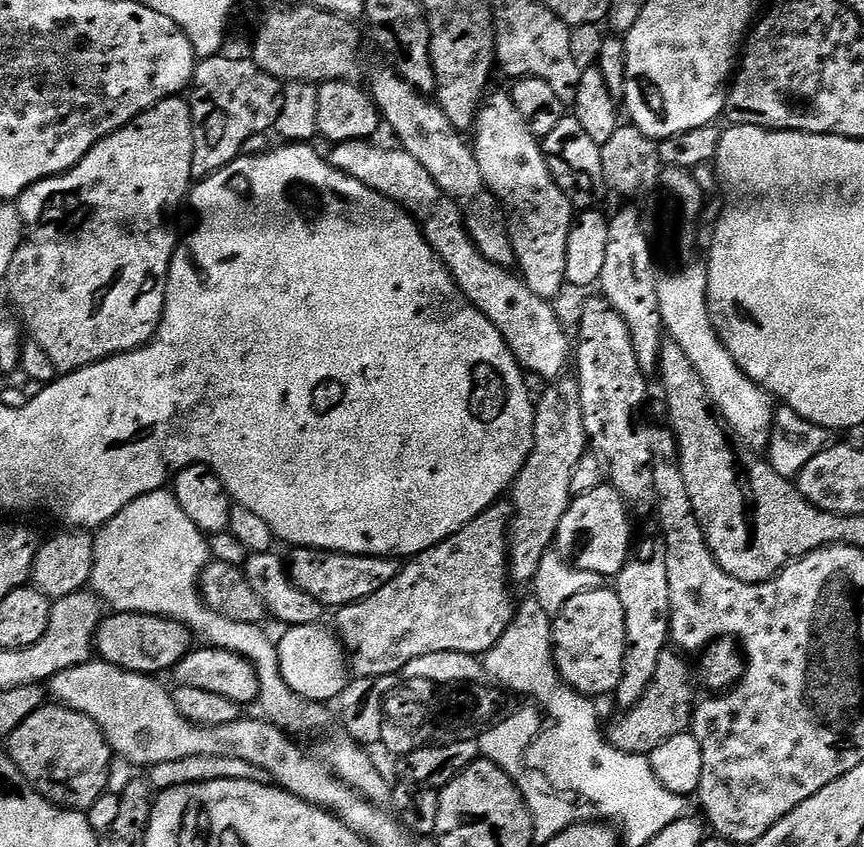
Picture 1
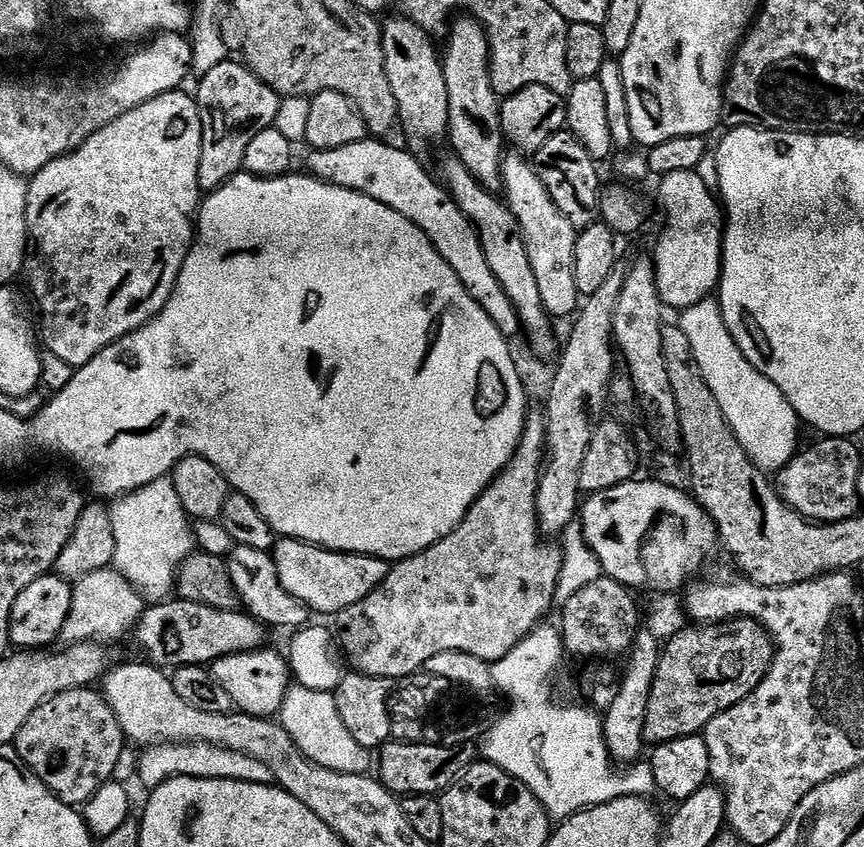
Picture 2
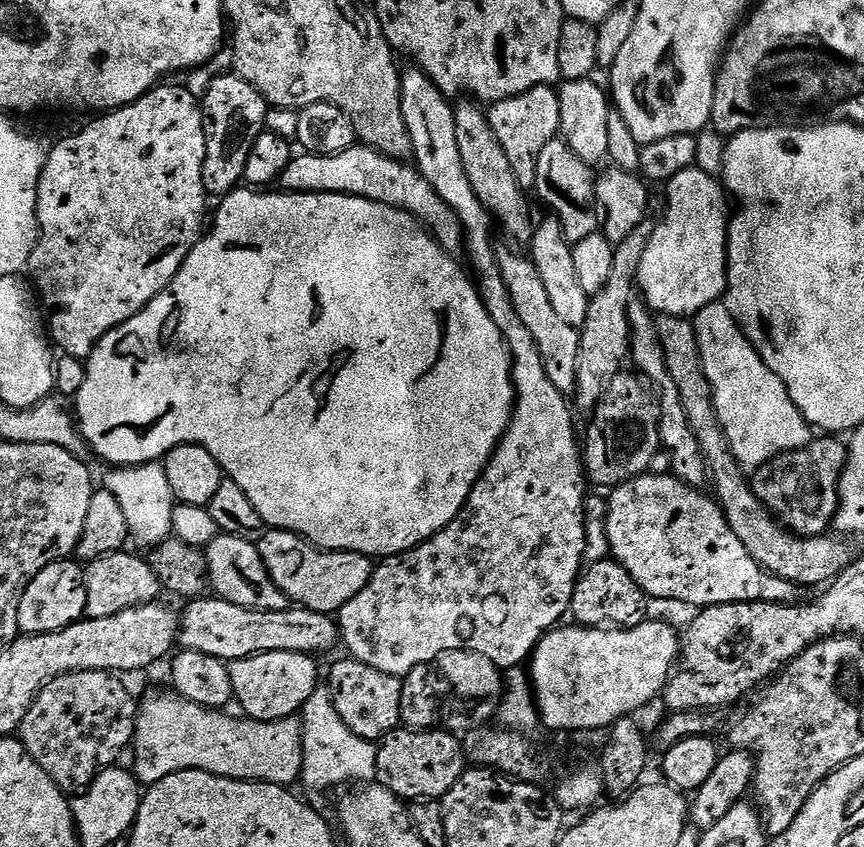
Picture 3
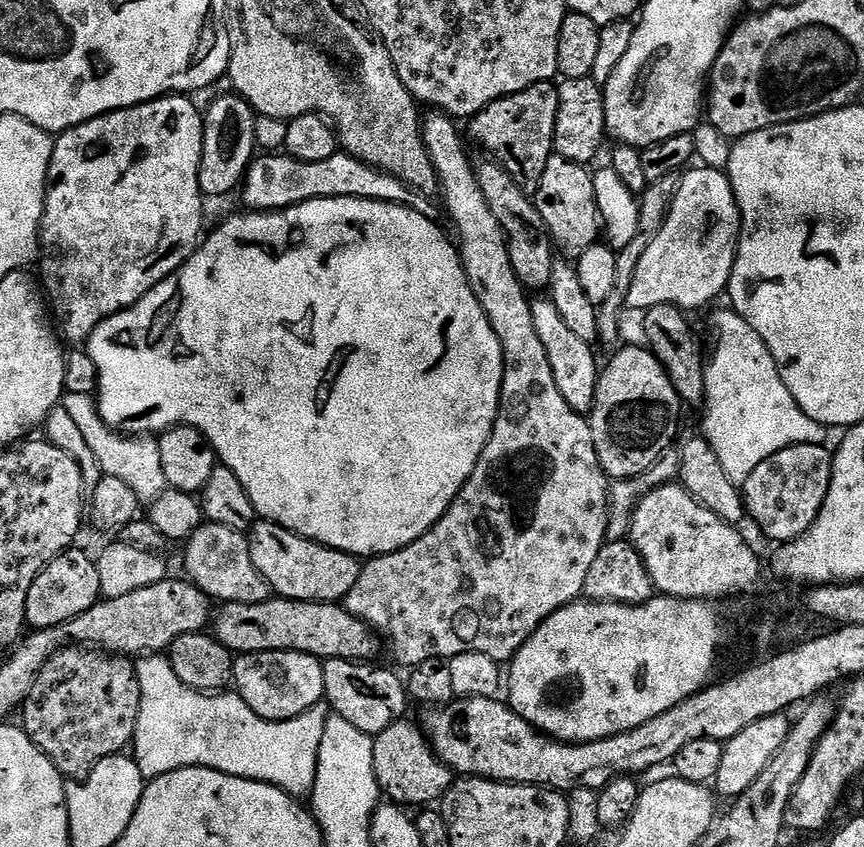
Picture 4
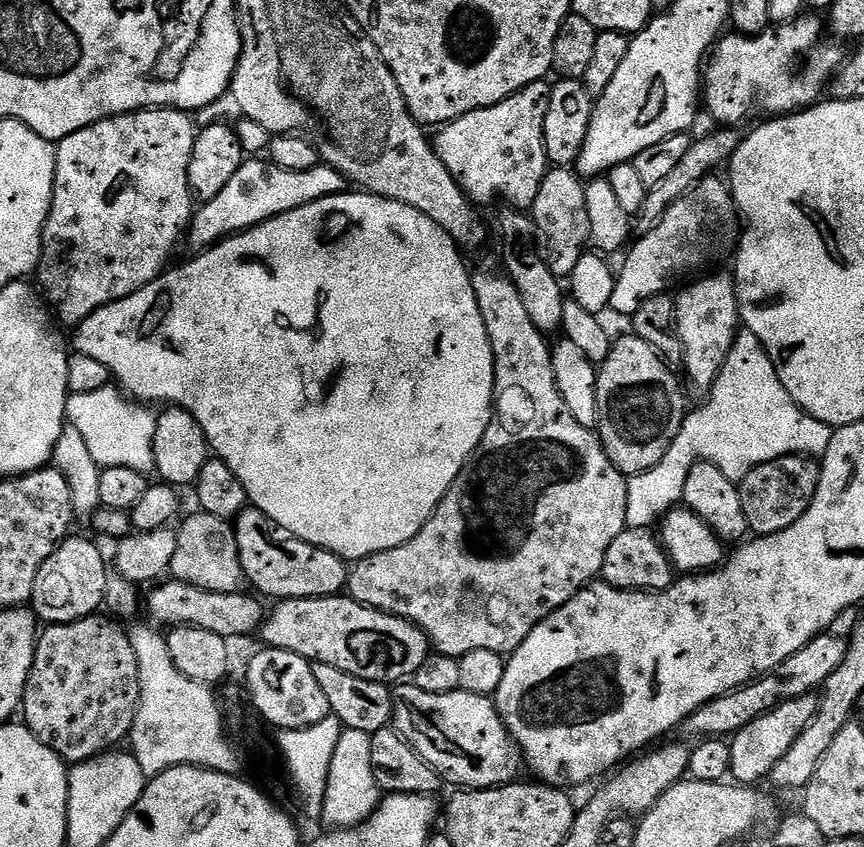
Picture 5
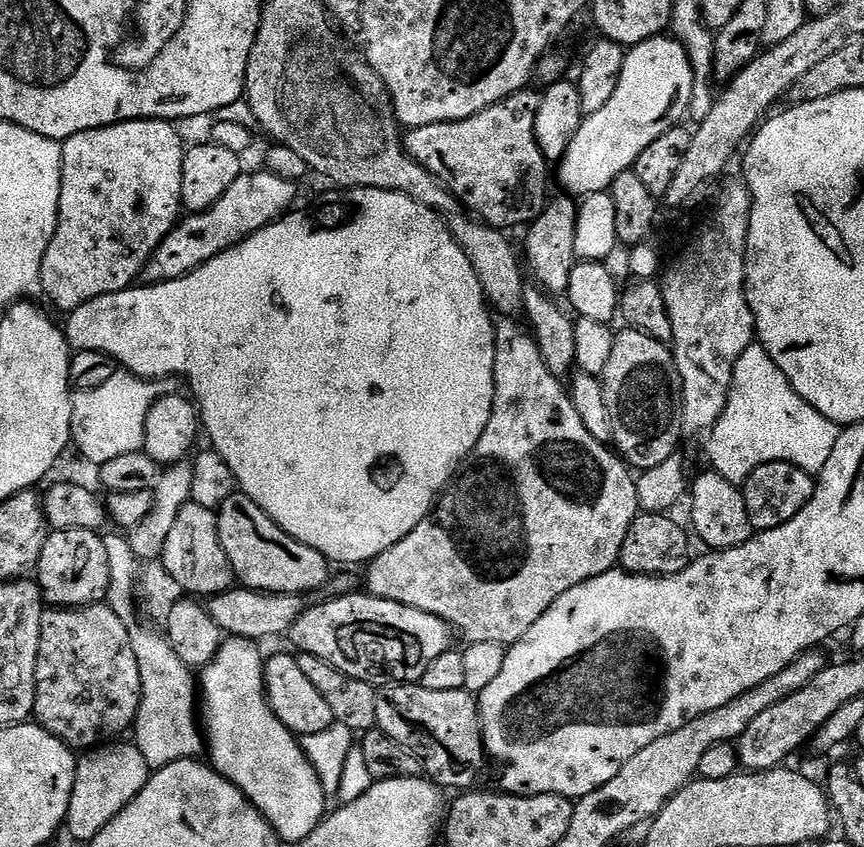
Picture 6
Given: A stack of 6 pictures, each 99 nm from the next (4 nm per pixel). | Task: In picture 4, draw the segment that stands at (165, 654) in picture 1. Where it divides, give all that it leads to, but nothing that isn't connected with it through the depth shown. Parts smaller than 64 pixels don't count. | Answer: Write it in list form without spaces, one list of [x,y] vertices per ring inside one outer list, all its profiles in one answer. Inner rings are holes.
[[[269,598],[263,600],[261,604],[226,604],[219,609],[221,612],[215,613],[214,619],[210,624],[211,635],[215,637],[215,640],[228,649],[233,654],[243,654],[246,652],[305,652],[311,656],[319,656],[321,661],[326,660],[354,660],[357,662],[368,662],[373,658],[372,655],[376,652],[376,639],[375,633],[368,628],[367,625],[361,623],[360,620],[354,618],[348,613],[347,607],[341,606],[336,602],[329,602],[327,604],[318,604],[311,600],[286,600],[283,598]]]

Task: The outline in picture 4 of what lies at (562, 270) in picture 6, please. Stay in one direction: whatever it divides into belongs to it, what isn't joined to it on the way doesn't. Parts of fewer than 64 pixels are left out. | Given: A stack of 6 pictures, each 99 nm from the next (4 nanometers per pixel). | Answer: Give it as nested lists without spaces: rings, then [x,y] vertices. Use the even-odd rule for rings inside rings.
[[[552,155],[546,162],[546,170],[542,170],[542,182],[538,182],[538,190],[534,194],[534,203],[538,214],[548,232],[549,241],[557,253],[569,262],[580,259],[582,253],[592,244],[597,243],[602,232],[598,202],[594,198],[593,173],[583,164],[575,164],[566,158]]]

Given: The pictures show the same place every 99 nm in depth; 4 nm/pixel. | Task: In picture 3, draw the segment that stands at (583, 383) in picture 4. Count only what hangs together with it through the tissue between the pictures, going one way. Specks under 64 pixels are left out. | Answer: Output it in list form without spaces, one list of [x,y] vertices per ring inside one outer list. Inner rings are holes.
[[[501,247],[498,252],[498,267],[502,274],[502,282],[506,282],[506,290],[510,290],[510,302],[514,302],[514,310],[518,310],[518,318],[534,334],[534,342],[542,356],[542,366],[546,366],[546,375],[558,390],[565,394],[576,391],[578,378],[578,350],[580,334],[574,327],[567,324],[554,310],[550,298],[546,295],[546,285],[538,275],[536,263],[527,255],[519,256],[511,247]]]

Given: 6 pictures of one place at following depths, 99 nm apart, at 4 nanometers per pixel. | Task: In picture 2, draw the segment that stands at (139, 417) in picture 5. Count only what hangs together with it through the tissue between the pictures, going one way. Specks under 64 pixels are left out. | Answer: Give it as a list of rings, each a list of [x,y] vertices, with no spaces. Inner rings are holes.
[[[170,478],[155,480],[138,490],[121,496],[111,505],[112,525],[114,526],[114,558],[111,567],[115,568],[141,596],[152,602],[160,602],[173,595],[176,587],[176,574],[186,557],[194,551],[194,524],[186,514],[178,490]]]

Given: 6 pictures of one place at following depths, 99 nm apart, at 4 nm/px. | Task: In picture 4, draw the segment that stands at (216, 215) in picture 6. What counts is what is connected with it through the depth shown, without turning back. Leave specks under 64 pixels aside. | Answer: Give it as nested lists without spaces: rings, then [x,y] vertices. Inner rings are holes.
[[[260,154],[248,166],[242,181],[243,207],[257,212],[275,212],[281,208],[293,208],[307,200],[322,198],[358,198],[377,200],[383,204],[402,204],[427,213],[429,197],[417,194],[390,174],[363,164],[358,158],[337,154],[326,162],[302,162],[287,154]]]

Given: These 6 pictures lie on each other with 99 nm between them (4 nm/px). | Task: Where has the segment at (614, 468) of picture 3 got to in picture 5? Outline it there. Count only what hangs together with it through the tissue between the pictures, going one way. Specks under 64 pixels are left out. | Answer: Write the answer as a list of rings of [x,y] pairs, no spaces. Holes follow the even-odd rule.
[[[627,334],[612,345],[610,354],[599,365],[596,374],[596,397],[598,398],[598,435],[605,454],[616,469],[625,477],[637,476],[653,468],[670,450],[670,442],[678,434],[686,415],[684,392],[676,381],[677,373],[664,362],[663,356],[655,352],[642,338]]]

